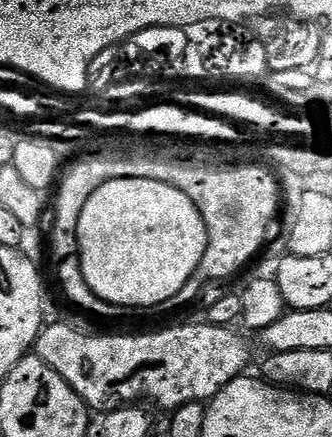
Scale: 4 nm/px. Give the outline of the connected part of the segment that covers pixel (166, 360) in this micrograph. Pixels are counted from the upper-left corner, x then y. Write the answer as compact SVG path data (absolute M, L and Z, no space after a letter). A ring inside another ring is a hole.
M57 321L46 324L42 328L41 334L37 336L37 344L35 346L35 355L39 359L43 359L43 363L47 363L47 367L51 367L51 371L55 371L55 375L59 375L67 382L75 391L75 395L79 395L79 399L83 399L86 405L94 414L110 413L113 409L124 409L132 406L134 403L145 403L141 401L154 401L161 409L172 411L183 407L187 403L195 403L196 401L208 403L212 401L215 395L219 395L219 391L223 391L223 387L227 387L227 383L231 383L235 378L242 376L246 372L245 369L249 365L249 345L236 333L236 328L226 327L224 325L210 325L202 323L202 325L173 325L170 329L157 329L154 333L133 333L134 331L101 331L97 333L84 333L81 329L76 329L73 325L64 325L63 322Z

